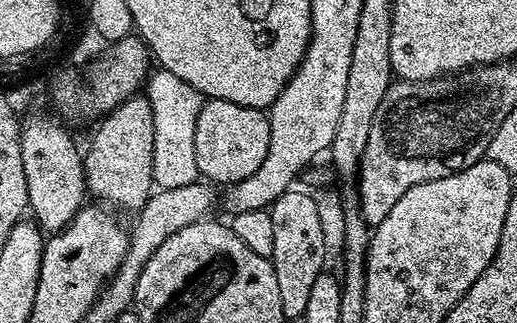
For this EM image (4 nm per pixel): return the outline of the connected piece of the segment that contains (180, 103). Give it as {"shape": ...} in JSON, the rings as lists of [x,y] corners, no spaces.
{"shape":[[[156,68],[145,82],[145,96],[153,113],[153,179],[159,189],[185,187],[200,180],[193,135],[197,115],[204,103],[203,94],[169,71]]]}

